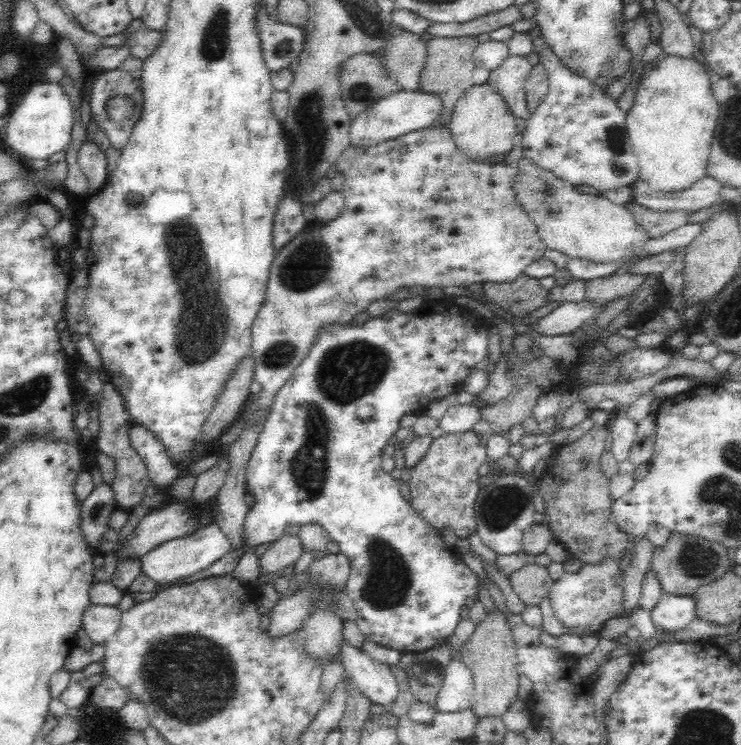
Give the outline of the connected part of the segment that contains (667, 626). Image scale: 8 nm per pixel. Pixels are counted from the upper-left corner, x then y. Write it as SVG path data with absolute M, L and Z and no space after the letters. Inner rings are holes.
M663 594L649 613L657 633L673 633L686 628L694 620L695 602L692 596Z

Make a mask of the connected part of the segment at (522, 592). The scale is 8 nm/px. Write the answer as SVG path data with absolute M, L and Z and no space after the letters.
M535 562L516 570L509 579L524 606L539 606L549 596L550 588L555 583L550 578L548 569Z

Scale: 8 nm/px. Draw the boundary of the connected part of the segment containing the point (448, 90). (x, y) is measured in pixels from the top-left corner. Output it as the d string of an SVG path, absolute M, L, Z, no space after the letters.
M476 37L458 38L431 38L425 42L425 59L420 71L420 90L427 93L436 93L442 97L444 108L438 122L432 125L442 125L441 122L450 119L456 103L470 85L474 84L472 73L477 67L473 52L478 46Z

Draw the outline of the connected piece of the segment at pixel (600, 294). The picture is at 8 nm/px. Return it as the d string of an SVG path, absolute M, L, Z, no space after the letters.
M629 273L586 281L585 299L592 303L608 303L620 296L630 295L647 280L646 275Z

